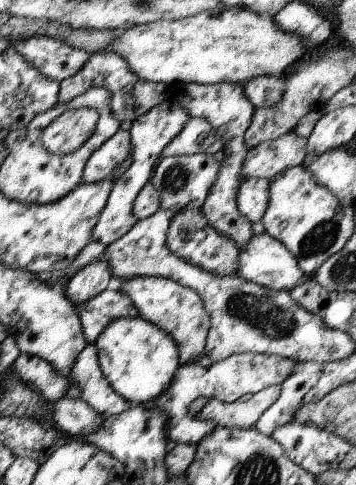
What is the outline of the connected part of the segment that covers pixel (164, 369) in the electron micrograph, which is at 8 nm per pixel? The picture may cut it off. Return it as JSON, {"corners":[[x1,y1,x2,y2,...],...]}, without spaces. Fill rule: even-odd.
{"corners":[[120,317,93,342,98,351,101,371,113,389,132,405,143,405,160,396,178,370,179,352,174,339,142,317]]}

